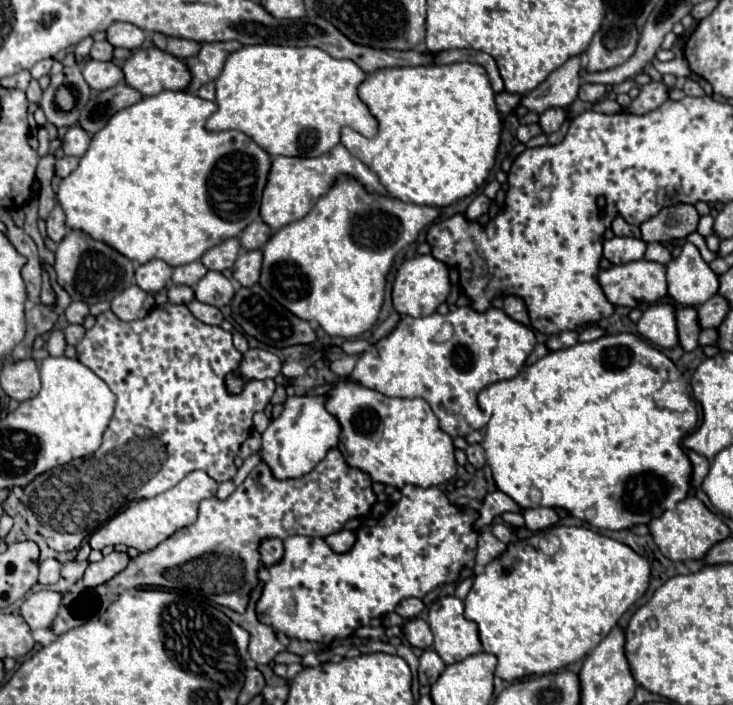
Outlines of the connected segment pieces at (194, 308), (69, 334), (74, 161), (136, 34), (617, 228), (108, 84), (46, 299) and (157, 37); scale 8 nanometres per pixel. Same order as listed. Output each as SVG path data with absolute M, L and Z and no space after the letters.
M192 300L192 302L188 304L188 310L190 310L200 322L204 322L204 324L214 324L214 326L220 326L220 324L222 324L222 314L220 314L220 310L214 308L214 306L210 306L210 304L202 304L202 302L198 302L198 300Z
M70 324L70 326L64 330L64 336L66 336L66 344L76 346L76 344L82 340L82 336L84 336L84 328L78 326L78 324Z
M64 156L64 158L60 158L60 160L56 162L56 174L58 174L60 178L66 178L76 166L78 166L78 158L76 158L76 156Z
M114 22L106 30L106 34L108 34L108 42L116 48L122 46L122 48L134 50L134 48L140 48L144 42L144 32L128 22Z
M618 215L612 222L612 230L616 236L630 236L630 238L640 238L640 228L628 224L624 218Z
M88 60L82 66L84 80L88 82L90 88L94 90L108 90L122 82L124 74L116 66L116 62L98 62L98 60Z
M44 270L42 272L42 296L40 296L40 300L44 302L44 304L54 304L54 292L52 292L52 288L50 288L50 280L48 280L48 272Z
M154 34L154 46L180 60L190 58L190 56L198 54L198 50L200 50L198 42L184 40L184 38L172 38L172 36L164 36L164 34Z

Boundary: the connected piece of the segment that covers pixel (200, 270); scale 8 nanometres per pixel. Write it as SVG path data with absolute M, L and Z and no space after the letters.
M196 260L196 262L184 264L184 266L176 266L174 274L172 274L172 282L174 284L184 284L184 286L194 286L194 284L198 284L204 278L206 272L208 270L204 268L204 264L200 264Z

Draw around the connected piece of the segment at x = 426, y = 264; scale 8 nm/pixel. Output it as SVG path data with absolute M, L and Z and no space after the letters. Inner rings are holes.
M430 254L414 256L414 258L406 260L396 272L396 280L394 280L394 288L392 288L392 302L394 302L396 312L400 312L400 314L428 316L428 314L436 312L436 308L446 300L448 292L450 292L448 268Z

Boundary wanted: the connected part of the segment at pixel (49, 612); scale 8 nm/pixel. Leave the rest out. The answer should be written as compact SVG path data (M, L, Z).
M50 590L34 592L24 600L24 604L20 608L20 616L26 620L26 624L32 630L50 628L52 620L58 614L60 600L62 600L62 596L58 592L50 592Z

